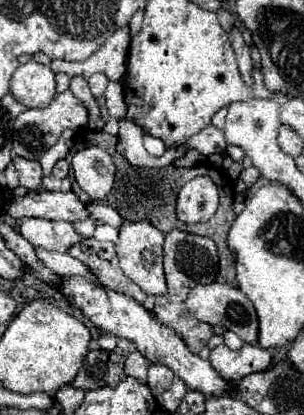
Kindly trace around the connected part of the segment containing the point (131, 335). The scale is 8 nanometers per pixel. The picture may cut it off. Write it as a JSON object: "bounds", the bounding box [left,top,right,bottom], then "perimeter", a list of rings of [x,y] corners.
{"bounds":[59,276,229,396],"perimeter":[[[73,276],[69,280],[61,278],[59,288],[67,296],[67,300],[73,306],[77,306],[83,312],[83,316],[87,316],[93,322],[93,326],[97,326],[101,332],[115,334],[117,338],[131,340],[149,362],[161,360],[161,364],[171,368],[175,372],[175,376],[179,380],[183,380],[191,390],[199,390],[205,396],[219,396],[223,392],[229,392],[227,380],[223,380],[207,360],[203,360],[199,354],[193,354],[177,332],[173,332],[165,324],[159,324],[157,318],[149,310],[145,310],[143,304],[135,302],[131,296],[109,290],[105,286],[99,286],[95,282],[79,278],[79,276]]]}

